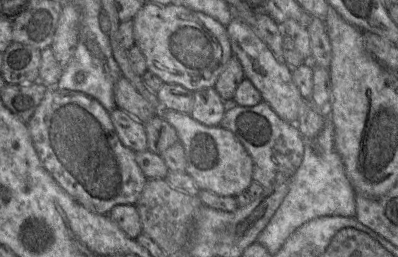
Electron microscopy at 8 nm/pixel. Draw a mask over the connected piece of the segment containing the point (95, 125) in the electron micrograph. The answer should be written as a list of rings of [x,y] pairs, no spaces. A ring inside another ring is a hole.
[[[48,88],[27,127],[42,165],[77,203],[96,214],[108,214],[116,205],[135,205],[147,178],[136,162],[136,153],[119,139],[110,113],[94,98],[81,93]]]

